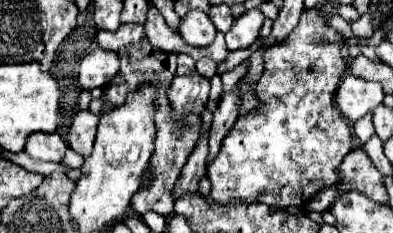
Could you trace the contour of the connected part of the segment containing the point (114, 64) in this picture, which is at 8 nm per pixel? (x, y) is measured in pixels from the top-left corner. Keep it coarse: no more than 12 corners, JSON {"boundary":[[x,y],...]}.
{"boundary":[[95,49],[83,57],[81,89],[109,83],[119,71],[117,53]]}

